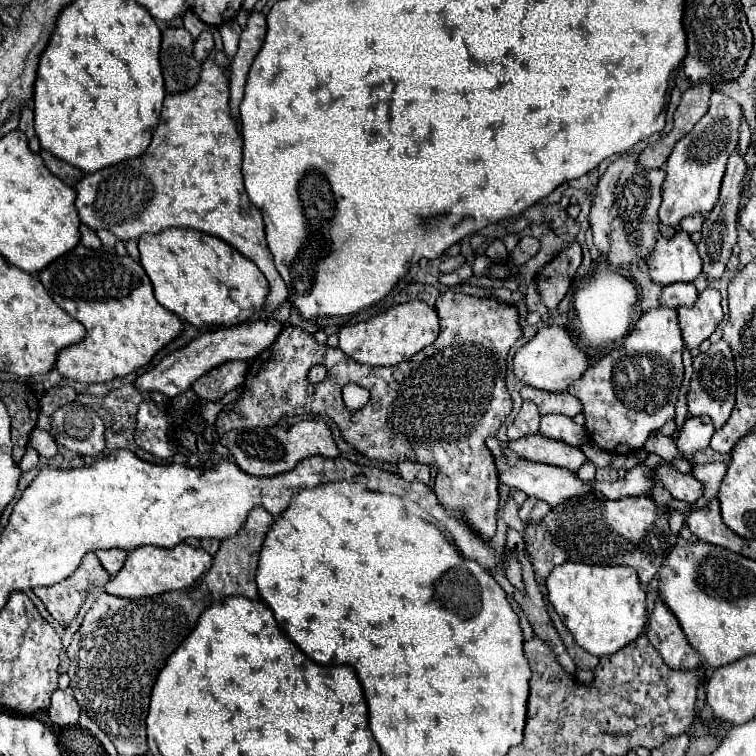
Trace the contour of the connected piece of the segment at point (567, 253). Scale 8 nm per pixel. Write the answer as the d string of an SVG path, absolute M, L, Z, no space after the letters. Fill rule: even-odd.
M573 242L573 244L565 246L545 266L537 284L539 284L541 300L549 310L555 310L557 304L565 298L579 264L581 264L581 246L577 242Z

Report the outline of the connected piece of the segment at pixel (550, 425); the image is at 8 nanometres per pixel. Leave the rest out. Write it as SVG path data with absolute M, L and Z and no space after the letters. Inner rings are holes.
M545 414L541 418L539 432L543 436L547 436L547 438L563 440L563 442L573 444L573 446L581 446L581 444L585 444L589 440L585 428L579 426L579 424L575 424L565 414Z

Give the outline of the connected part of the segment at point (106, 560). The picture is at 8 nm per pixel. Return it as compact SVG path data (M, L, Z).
M97 550L95 554L109 574L117 574L123 568L125 558L127 558L125 550Z

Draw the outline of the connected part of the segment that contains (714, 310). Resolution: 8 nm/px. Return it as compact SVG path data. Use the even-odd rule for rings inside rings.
M707 288L699 292L697 302L687 308L677 308L679 326L683 332L683 342L687 348L697 348L703 340L707 340L723 320L721 310L721 294L715 288Z

